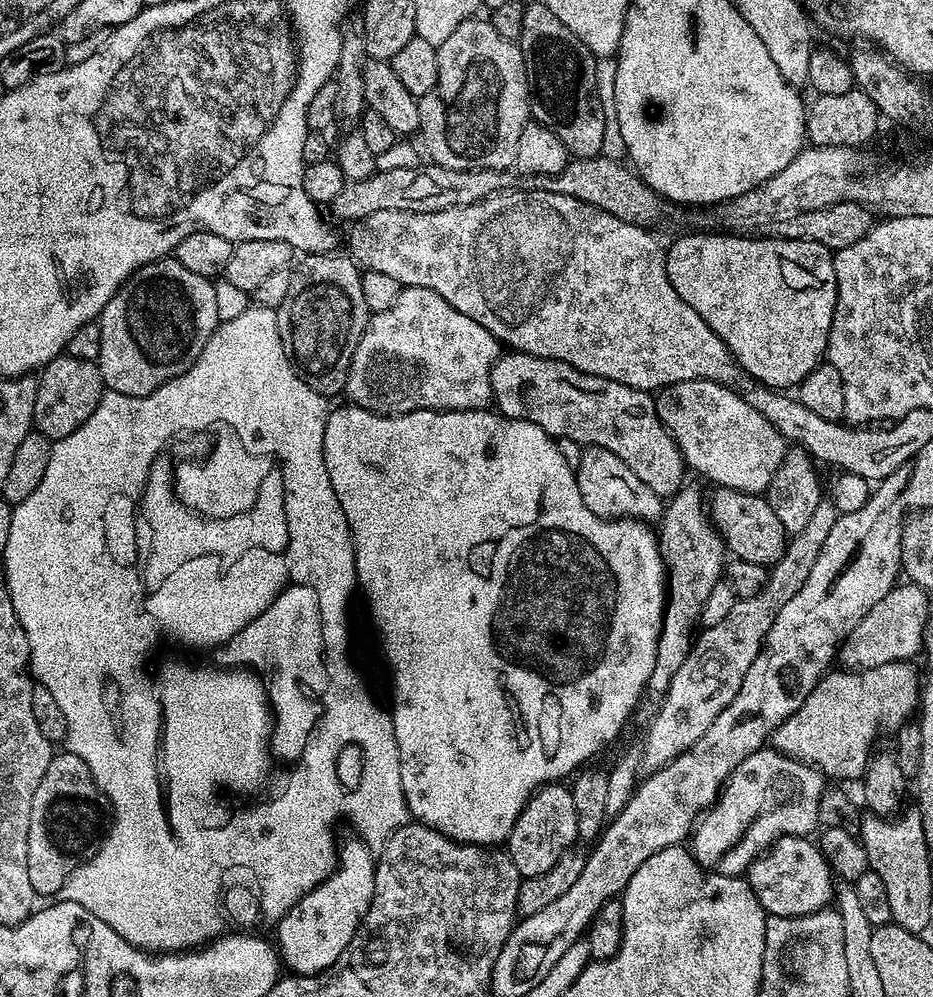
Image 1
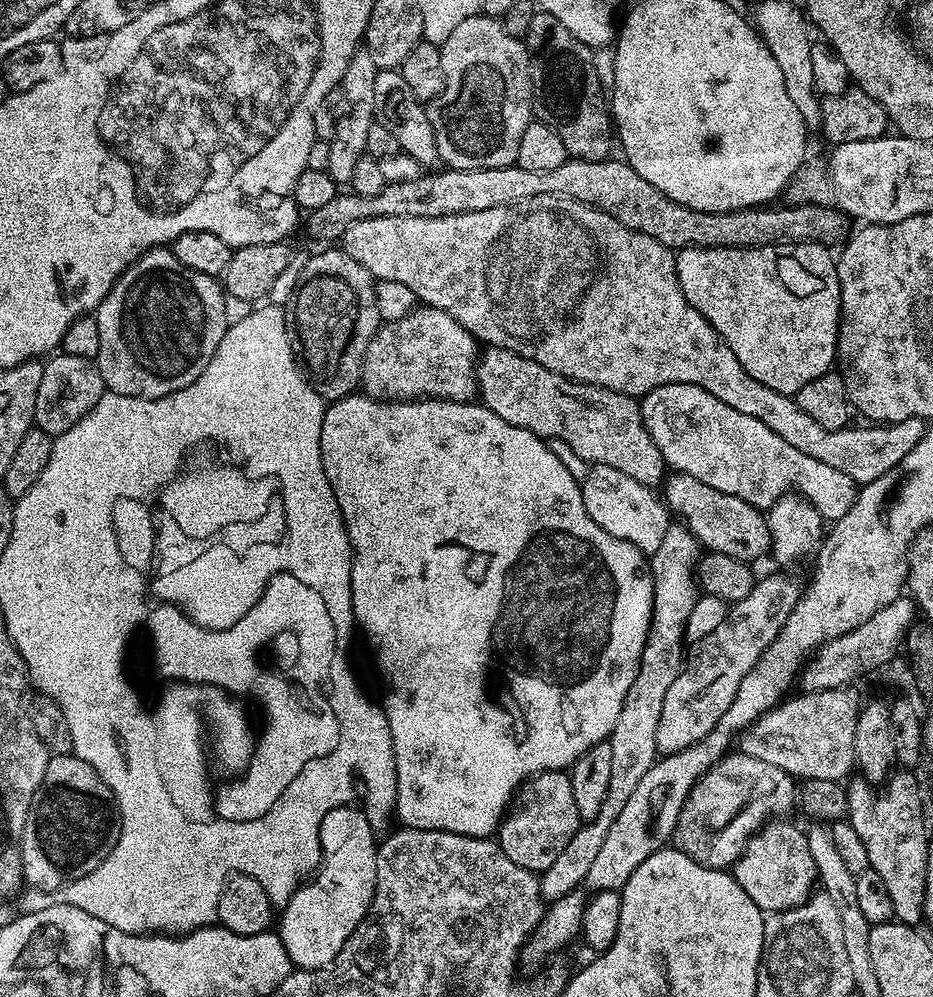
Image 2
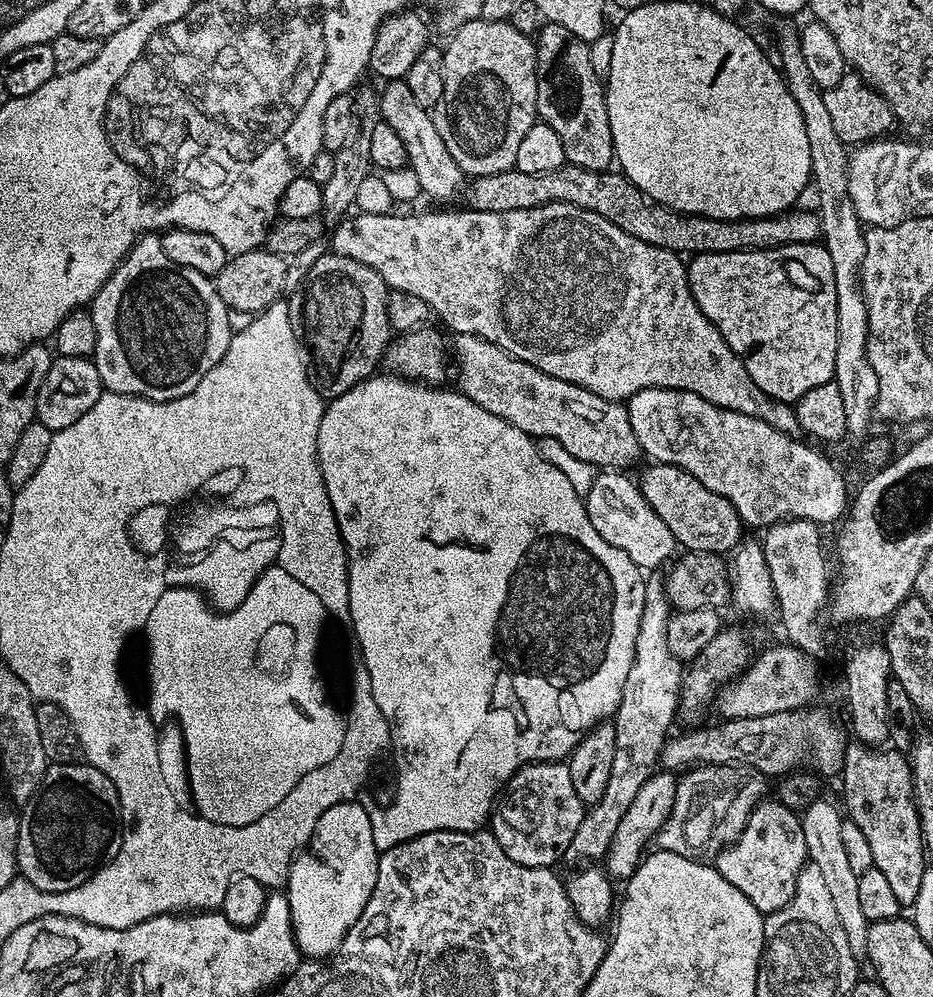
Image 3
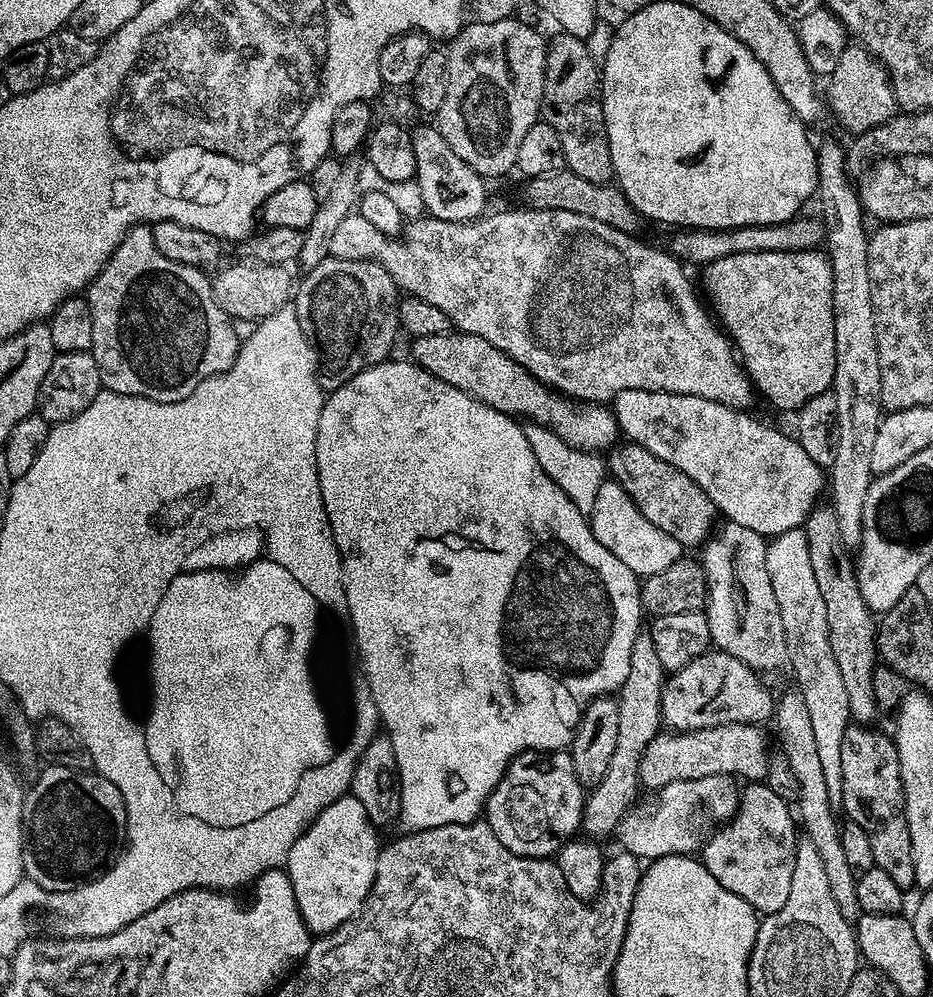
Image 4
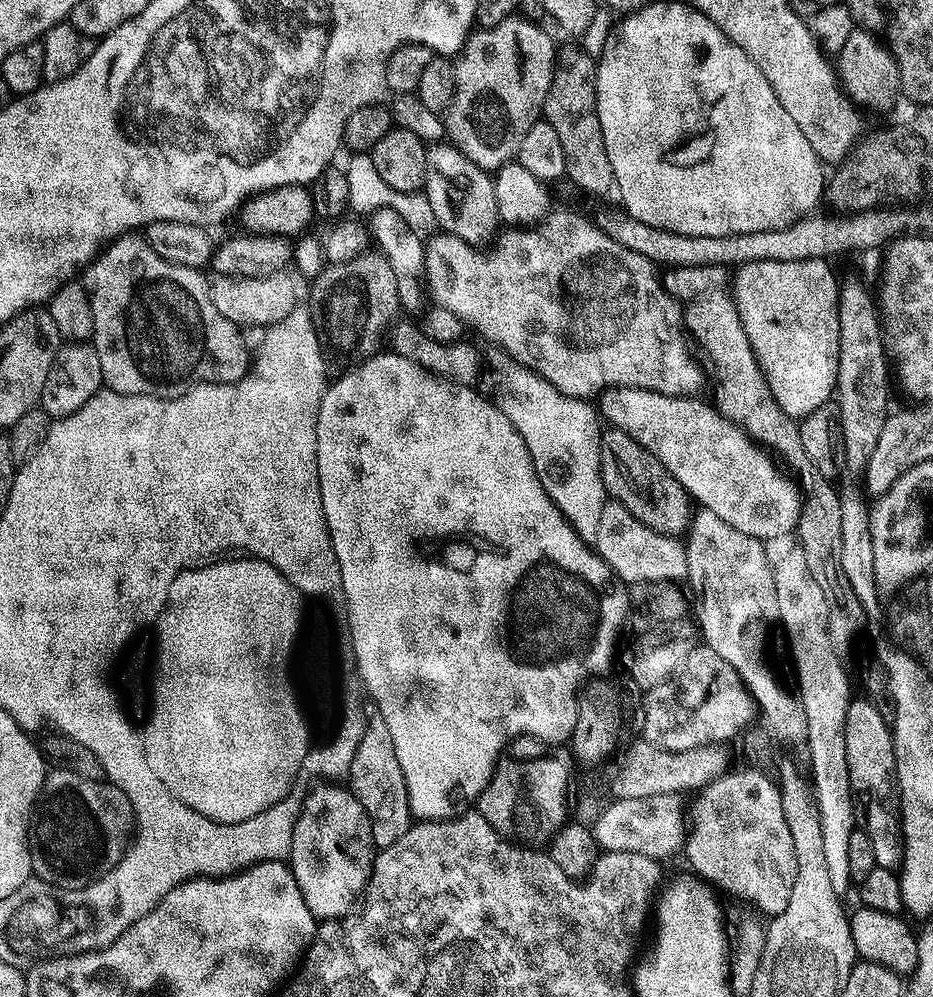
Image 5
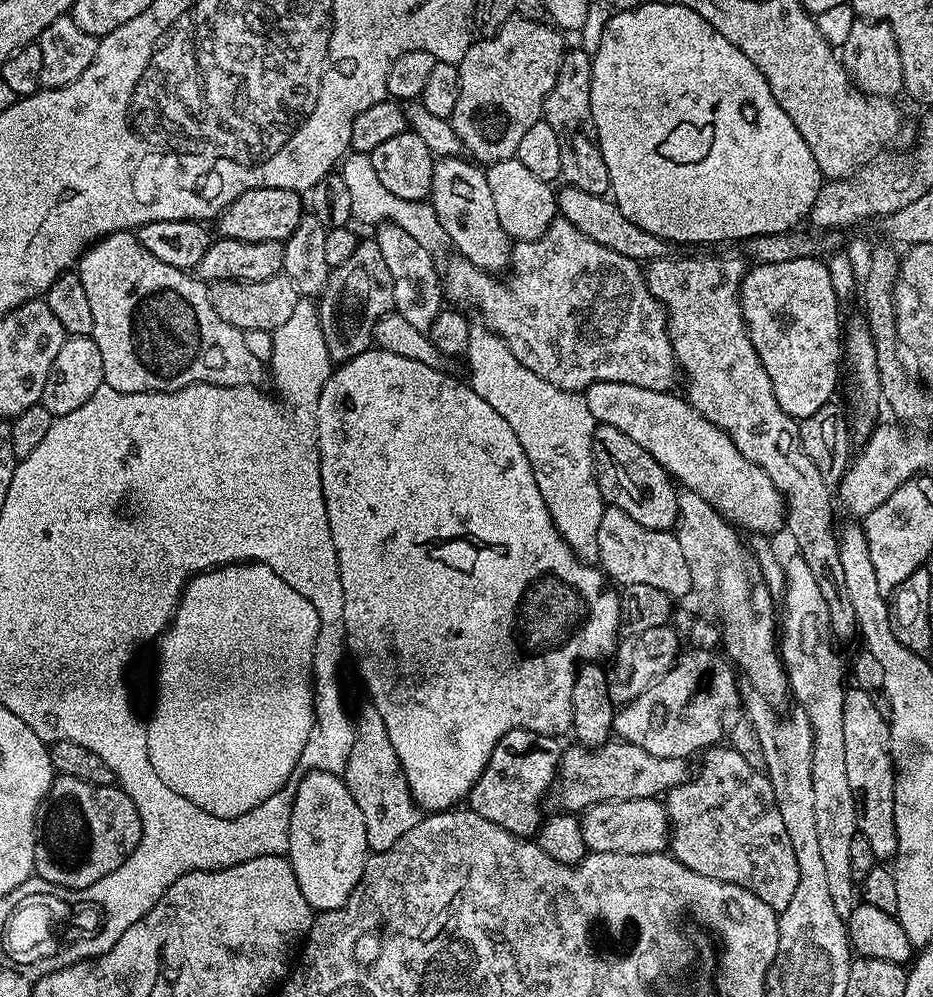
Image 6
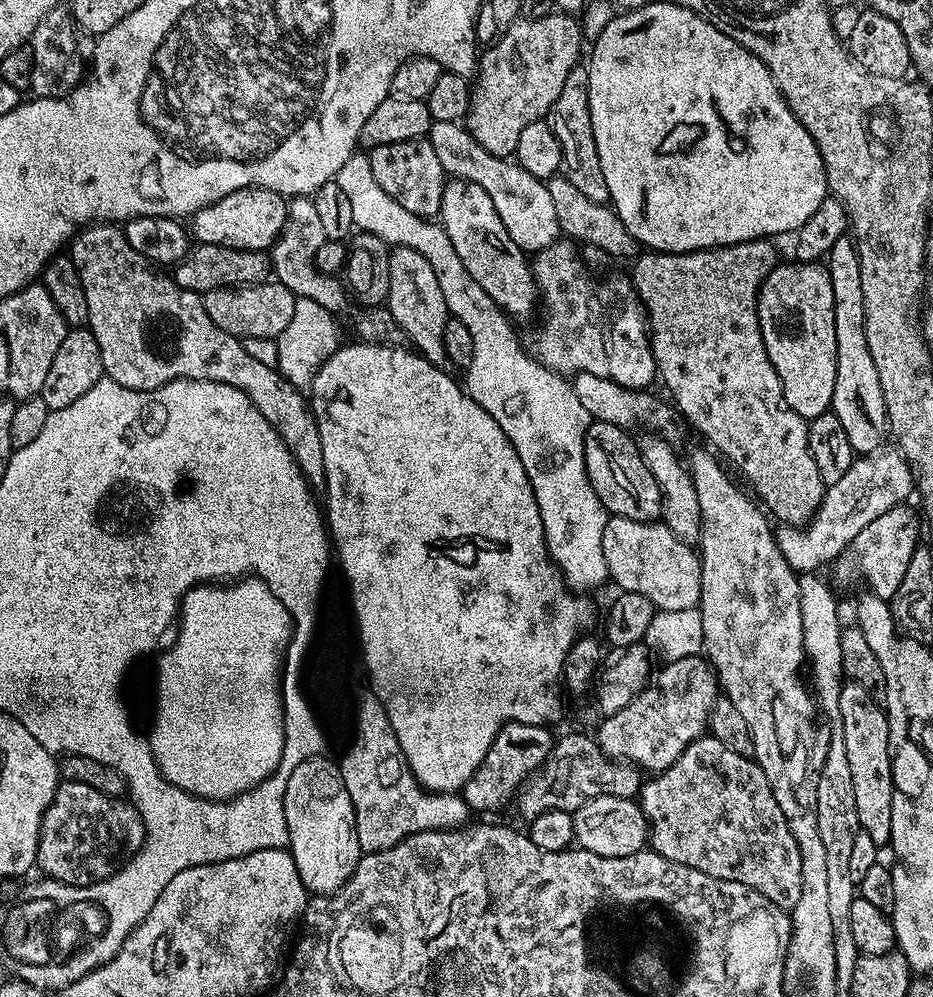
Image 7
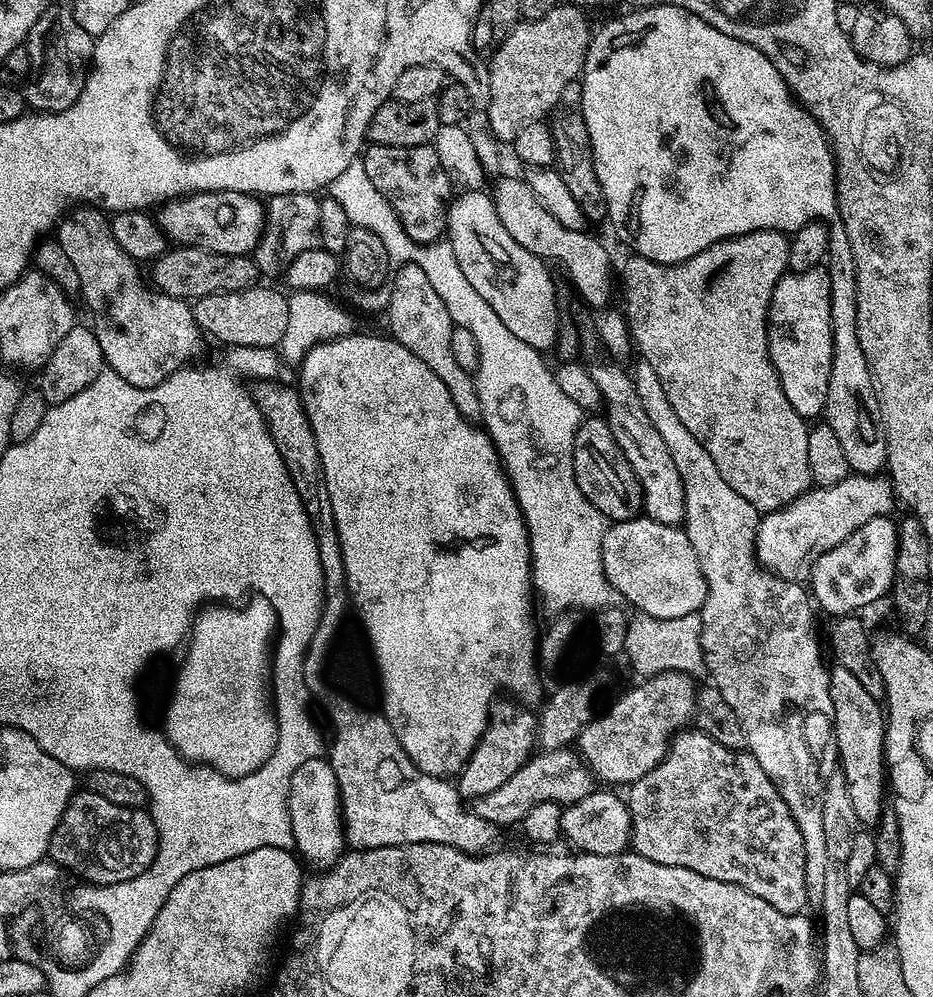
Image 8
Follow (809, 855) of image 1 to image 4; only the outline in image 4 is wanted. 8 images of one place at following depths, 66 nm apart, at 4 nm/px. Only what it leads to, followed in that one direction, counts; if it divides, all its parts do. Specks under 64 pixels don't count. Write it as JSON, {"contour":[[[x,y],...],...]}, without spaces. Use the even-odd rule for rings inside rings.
{"contour":[[[752,782],[740,794],[736,814],[704,841],[702,863],[730,894],[738,894],[757,913],[782,910],[790,895],[790,881],[796,861],[798,824],[789,801],[778,798],[766,782]]]}

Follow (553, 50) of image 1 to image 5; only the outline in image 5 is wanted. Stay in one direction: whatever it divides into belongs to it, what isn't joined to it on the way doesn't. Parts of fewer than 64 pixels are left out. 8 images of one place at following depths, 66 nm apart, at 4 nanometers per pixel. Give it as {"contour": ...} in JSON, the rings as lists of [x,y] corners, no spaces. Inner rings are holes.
{"contour":[[[568,42],[563,46],[557,47],[556,49],[556,65],[554,66],[554,74],[552,75],[552,81],[550,82],[550,90],[546,94],[546,102],[544,103],[544,111],[542,113],[543,119],[547,120],[550,126],[554,126],[555,132],[558,134],[558,138],[562,141],[562,151],[566,153],[566,170],[564,171],[565,177],[570,181],[576,188],[581,188],[584,192],[589,192],[592,196],[604,196],[609,191],[610,193],[614,188],[614,181],[612,178],[612,171],[610,170],[610,158],[606,158],[606,142],[602,138],[602,122],[598,122],[598,114],[596,113],[596,61],[597,59],[591,57],[581,45],[576,42]]]}

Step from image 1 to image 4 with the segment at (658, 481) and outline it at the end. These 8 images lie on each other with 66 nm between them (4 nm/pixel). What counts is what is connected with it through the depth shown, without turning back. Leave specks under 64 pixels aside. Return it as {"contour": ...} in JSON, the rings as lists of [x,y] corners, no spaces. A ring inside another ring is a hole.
{"contour":[[[453,330],[433,336],[418,336],[411,343],[411,359],[422,365],[430,374],[442,378],[442,382],[458,386],[458,390],[470,394],[475,400],[481,400],[494,410],[505,412],[507,416],[525,416],[525,421],[549,428],[570,446],[583,448],[586,452],[599,453],[600,448],[611,449],[621,435],[611,407],[600,402],[574,400],[571,396],[565,396],[549,388],[537,376],[530,374],[518,362],[514,362],[514,358],[498,350],[498,346],[490,346],[486,338]]]}

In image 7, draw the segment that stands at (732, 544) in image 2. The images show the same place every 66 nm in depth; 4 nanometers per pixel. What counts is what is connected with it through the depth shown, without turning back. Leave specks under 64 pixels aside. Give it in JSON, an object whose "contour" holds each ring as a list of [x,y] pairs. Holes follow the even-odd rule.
{"contour":[[[592,420],[589,423],[584,438],[584,462],[588,480],[598,494],[602,506],[611,515],[652,522],[660,516],[660,491],[658,484],[654,482],[654,476],[650,474],[650,470],[646,470],[646,464],[642,462],[637,441],[631,440],[627,434],[629,433],[623,427],[610,422]]]}

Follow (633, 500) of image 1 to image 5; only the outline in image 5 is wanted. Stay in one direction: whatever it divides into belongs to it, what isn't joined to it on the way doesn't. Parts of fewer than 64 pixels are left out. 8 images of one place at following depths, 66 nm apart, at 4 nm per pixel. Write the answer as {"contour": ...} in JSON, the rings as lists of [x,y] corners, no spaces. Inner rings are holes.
{"contour":[[[614,498],[602,506],[602,518],[598,521],[594,547],[597,554],[611,566],[613,573],[628,586],[659,580],[680,582],[688,575],[685,545],[675,536],[650,530],[650,526],[638,522],[638,518],[634,518],[634,514],[630,514],[630,510],[626,510],[626,506]]]}

